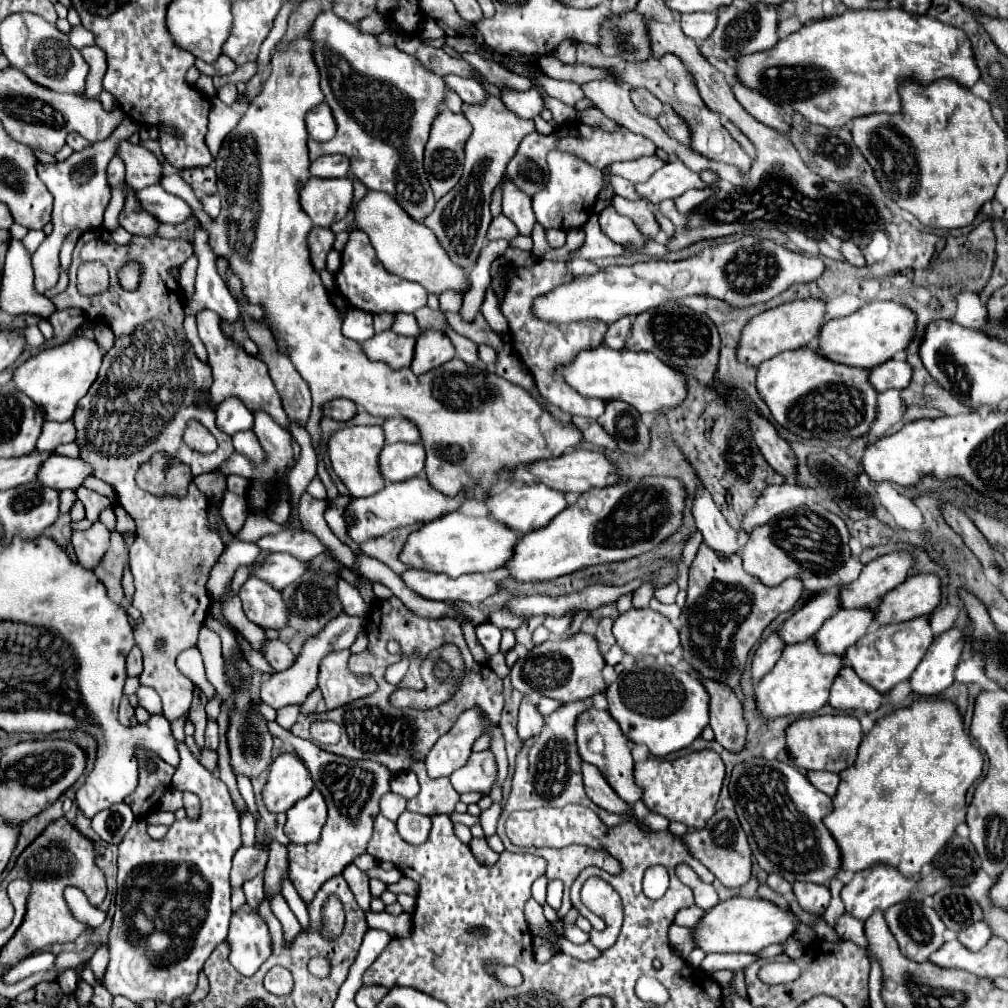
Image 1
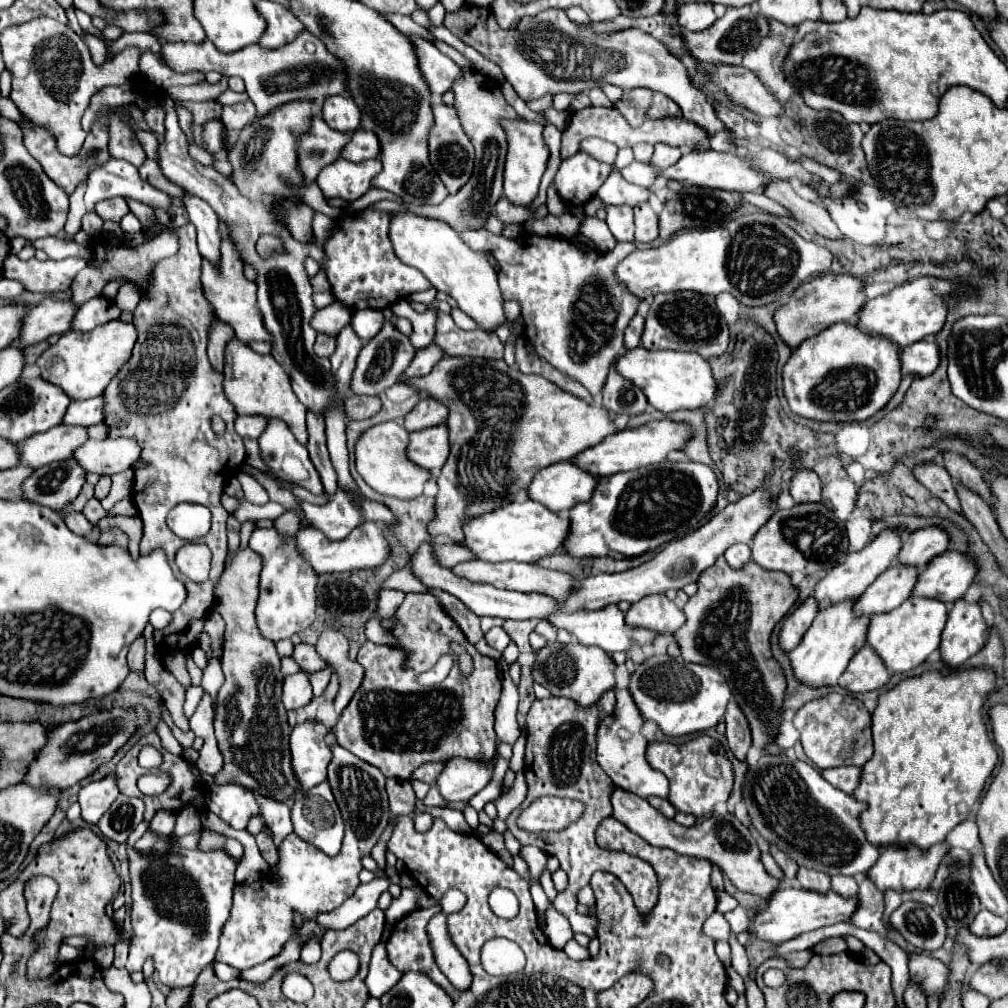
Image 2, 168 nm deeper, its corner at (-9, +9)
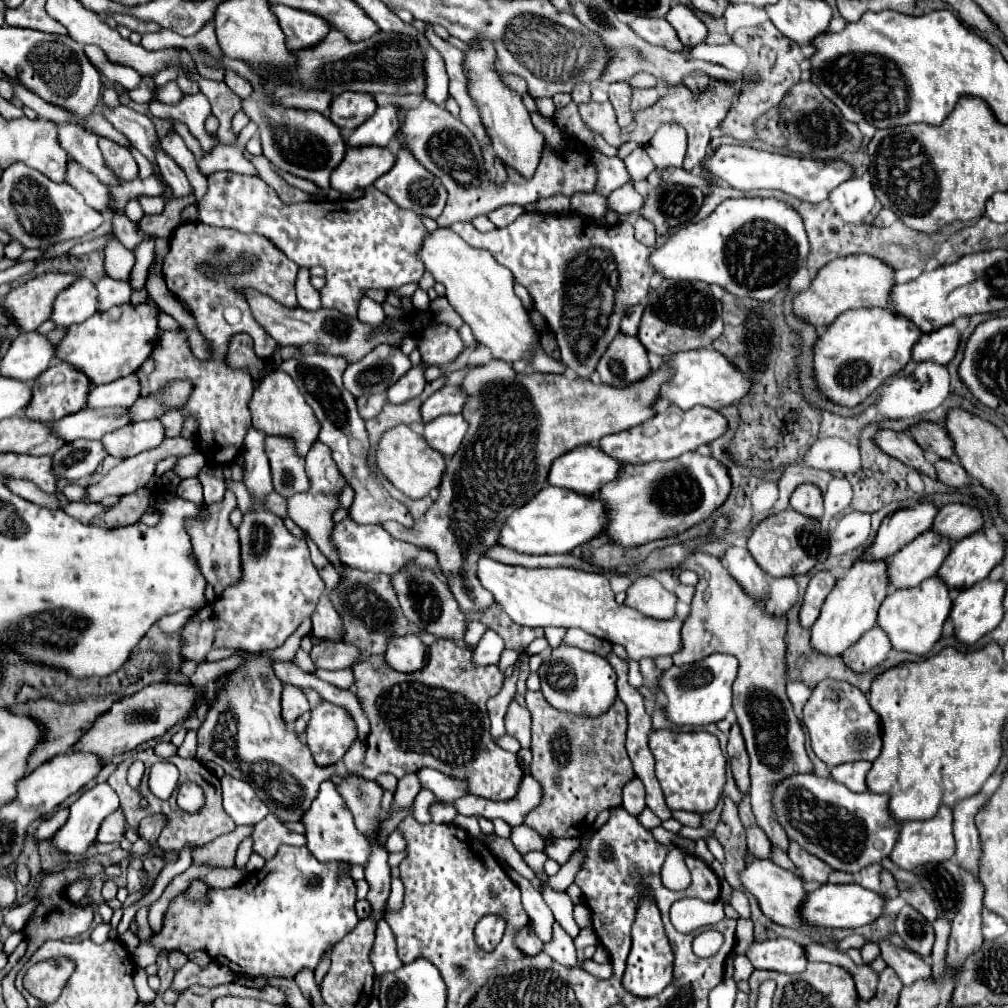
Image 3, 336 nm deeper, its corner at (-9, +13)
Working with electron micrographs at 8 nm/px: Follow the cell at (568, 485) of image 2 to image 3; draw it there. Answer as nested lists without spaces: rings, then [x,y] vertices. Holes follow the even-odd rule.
[[[581,446],[581,448],[573,448],[573,452],[567,452],[565,456],[559,456],[553,466],[551,466],[551,472],[549,472],[549,484],[551,486],[561,486],[561,488],[567,488],[567,490],[573,490],[577,494],[585,494],[585,496],[591,496],[591,494],[597,494],[605,484],[613,482],[619,474],[619,470],[623,468],[621,460],[601,452],[599,446]]]

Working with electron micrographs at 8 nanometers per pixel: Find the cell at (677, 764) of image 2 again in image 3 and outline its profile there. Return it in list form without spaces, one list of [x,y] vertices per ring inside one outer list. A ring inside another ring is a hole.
[[[653,730],[649,748],[655,756],[655,776],[661,784],[669,810],[709,808],[713,810],[725,786],[725,756],[719,740],[709,732],[671,732]]]

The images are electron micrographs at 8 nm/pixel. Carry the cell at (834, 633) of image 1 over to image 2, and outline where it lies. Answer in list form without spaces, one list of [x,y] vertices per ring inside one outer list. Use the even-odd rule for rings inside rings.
[[[891,564],[855,602],[853,614],[857,618],[861,616],[873,616],[873,614],[885,614],[903,604],[915,582],[917,582],[917,568],[907,568],[901,564]]]

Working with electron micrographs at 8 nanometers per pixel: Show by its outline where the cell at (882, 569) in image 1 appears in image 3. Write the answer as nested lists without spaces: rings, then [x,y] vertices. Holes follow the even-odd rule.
[[[947,504],[939,510],[933,522],[933,530],[957,542],[973,532],[979,532],[983,524],[985,524],[985,518],[979,508],[969,504]]]

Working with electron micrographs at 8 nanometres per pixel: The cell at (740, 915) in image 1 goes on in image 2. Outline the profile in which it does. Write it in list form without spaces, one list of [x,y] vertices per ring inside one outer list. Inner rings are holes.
[[[785,886],[785,888],[777,888],[765,900],[765,908],[757,908],[751,914],[747,934],[753,934],[755,938],[759,938],[763,942],[775,942],[777,944],[777,942],[785,942],[789,938],[795,938],[803,932],[817,930],[821,926],[847,922],[849,916],[855,912],[855,908],[857,908],[857,898],[843,898],[843,896],[835,894],[833,890],[827,894],[817,894],[811,890]]]

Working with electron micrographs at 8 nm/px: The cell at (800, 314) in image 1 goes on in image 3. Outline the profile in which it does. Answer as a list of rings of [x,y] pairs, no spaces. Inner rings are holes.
[[[851,254],[835,258],[829,264],[825,264],[817,272],[811,286],[795,296],[793,308],[799,318],[811,322],[815,328],[827,328],[845,310],[869,308],[869,306],[887,308],[893,286],[895,286],[895,270],[891,266],[869,254]]]

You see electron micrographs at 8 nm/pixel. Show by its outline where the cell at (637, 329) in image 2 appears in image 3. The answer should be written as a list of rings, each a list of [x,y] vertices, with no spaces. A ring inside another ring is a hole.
[[[635,304],[633,308],[629,308],[627,314],[621,320],[621,332],[623,334],[629,334],[629,336],[635,336],[637,330],[639,330],[641,316],[643,316],[643,306],[641,304]]]

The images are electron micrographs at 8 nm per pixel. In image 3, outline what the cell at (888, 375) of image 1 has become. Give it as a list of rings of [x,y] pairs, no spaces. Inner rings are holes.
[[[955,326],[939,328],[937,332],[923,334],[921,340],[913,346],[913,360],[915,362],[937,362],[937,364],[949,364],[959,348],[961,334]]]

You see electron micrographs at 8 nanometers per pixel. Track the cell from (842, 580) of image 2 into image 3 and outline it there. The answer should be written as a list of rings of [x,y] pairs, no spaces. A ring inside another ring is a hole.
[[[931,502],[891,512],[879,528],[873,548],[869,548],[863,558],[887,560],[899,548],[915,540],[921,532],[929,530],[933,526],[933,516],[937,516],[937,508]]]

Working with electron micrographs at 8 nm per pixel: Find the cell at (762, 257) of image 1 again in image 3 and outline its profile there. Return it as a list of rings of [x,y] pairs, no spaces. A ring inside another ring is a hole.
[[[747,196],[737,200],[721,202],[711,216],[701,220],[699,224],[691,224],[679,232],[675,232],[665,246],[655,248],[651,252],[649,262],[657,272],[663,272],[665,278],[673,280],[701,280],[707,284],[719,284],[727,292],[735,296],[749,296],[755,300],[771,300],[777,292],[781,292],[803,260],[809,256],[809,240],[805,234],[805,226],[801,216],[785,202],[777,198],[761,198]]]

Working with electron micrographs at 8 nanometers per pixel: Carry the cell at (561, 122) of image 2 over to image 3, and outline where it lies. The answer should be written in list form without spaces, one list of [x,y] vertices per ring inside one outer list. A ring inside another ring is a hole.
[[[625,184],[617,190],[613,190],[607,198],[607,206],[609,210],[615,210],[619,214],[629,214],[629,212],[637,212],[637,208],[641,208],[643,204],[643,196],[637,194],[633,190],[631,184]]]

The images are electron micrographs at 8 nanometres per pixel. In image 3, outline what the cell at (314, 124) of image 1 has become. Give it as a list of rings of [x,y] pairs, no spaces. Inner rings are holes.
[[[343,92],[331,102],[331,120],[339,128],[357,128],[377,110],[375,98],[361,92]]]

